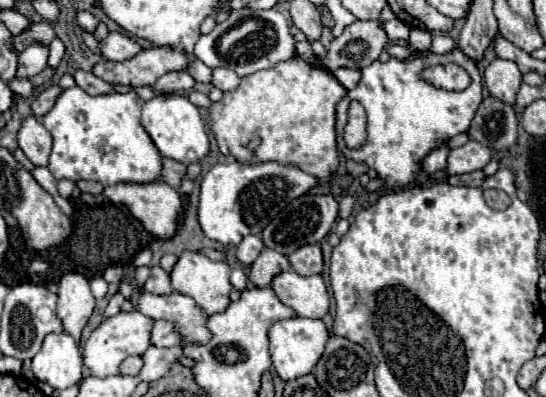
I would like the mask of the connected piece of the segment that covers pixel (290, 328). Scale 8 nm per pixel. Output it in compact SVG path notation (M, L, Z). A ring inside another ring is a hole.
M291 317L285 321L277 321L269 329L269 353L273 359L273 367L283 381L291 381L303 377L313 371L319 357L323 355L323 347L329 339L329 333L319 319L305 319L305 317Z

